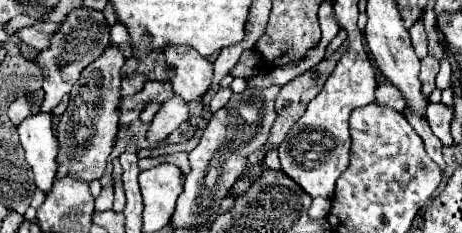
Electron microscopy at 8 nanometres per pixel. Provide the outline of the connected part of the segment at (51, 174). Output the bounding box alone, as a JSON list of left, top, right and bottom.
[18,112,58,192]

